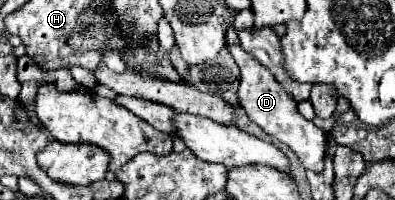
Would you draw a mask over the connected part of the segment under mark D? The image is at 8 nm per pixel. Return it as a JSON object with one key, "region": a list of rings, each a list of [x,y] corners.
{"region":[[[232,45],[232,47],[228,47],[228,51],[230,51],[230,55],[234,57],[234,61],[240,67],[238,99],[240,99],[240,107],[246,111],[246,115],[250,117],[250,121],[254,121],[256,125],[260,125],[274,139],[286,143],[300,157],[300,161],[302,161],[302,165],[306,169],[322,171],[322,159],[324,159],[324,153],[326,153],[326,137],[324,137],[324,131],[318,129],[312,121],[306,121],[298,113],[294,97],[248,51],[244,51],[240,45]]]}

